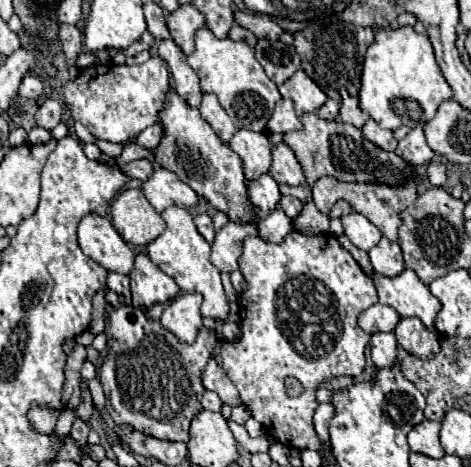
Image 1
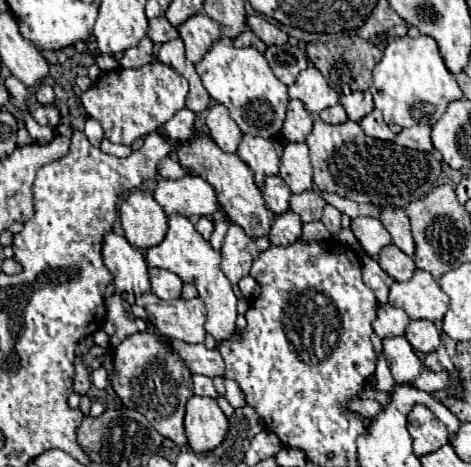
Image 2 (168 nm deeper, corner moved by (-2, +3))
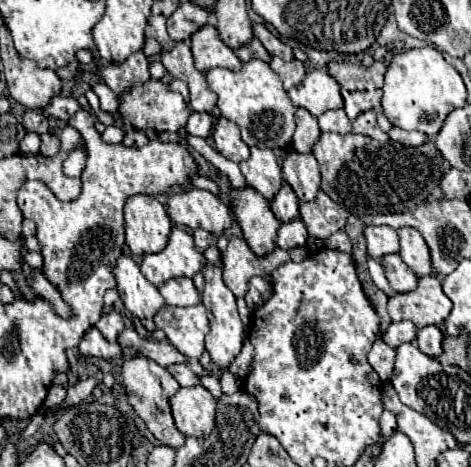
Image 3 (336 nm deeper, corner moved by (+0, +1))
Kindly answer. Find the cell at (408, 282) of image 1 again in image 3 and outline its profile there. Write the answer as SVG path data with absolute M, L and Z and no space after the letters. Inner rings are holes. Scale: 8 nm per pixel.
M436 275L418 279L418 287L410 293L396 293L388 299L388 313L392 321L412 321L416 327L440 325L452 309L452 301L442 293Z

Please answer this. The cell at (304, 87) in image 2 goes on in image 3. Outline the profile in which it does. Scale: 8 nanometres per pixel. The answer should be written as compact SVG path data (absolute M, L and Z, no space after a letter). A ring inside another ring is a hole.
M312 69L306 73L304 81L298 87L288 91L294 107L308 109L314 117L330 109L344 107L340 85L328 75L326 69Z

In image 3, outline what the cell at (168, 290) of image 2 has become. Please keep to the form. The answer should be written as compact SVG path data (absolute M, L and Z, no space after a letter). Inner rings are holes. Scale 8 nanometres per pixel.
M188 277L170 279L162 283L158 289L166 305L196 305L200 301L200 293L194 289L192 279Z

